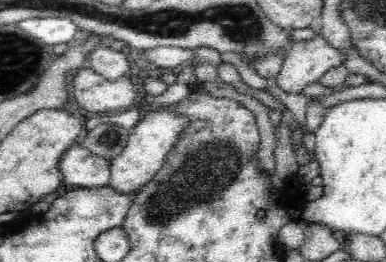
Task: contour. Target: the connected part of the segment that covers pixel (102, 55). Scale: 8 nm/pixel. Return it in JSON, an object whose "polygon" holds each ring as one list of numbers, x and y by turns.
{"polygon":[[100,44,90,52,87,58,90,68,98,74,115,79,120,76,129,76,130,62,122,51,114,51,105,44]]}

